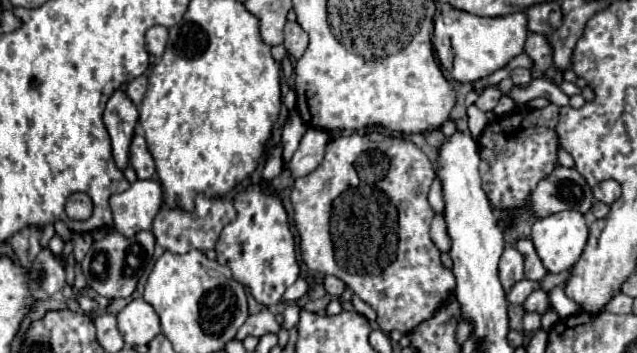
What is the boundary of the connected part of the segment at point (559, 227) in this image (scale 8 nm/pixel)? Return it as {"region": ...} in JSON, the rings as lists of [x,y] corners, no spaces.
{"region":[[[578,211],[554,213],[544,219],[538,219],[532,225],[532,243],[534,243],[536,253],[542,259],[548,273],[568,271],[580,259],[580,255],[586,247],[586,241],[588,241],[588,225],[586,225],[584,215]]]}

